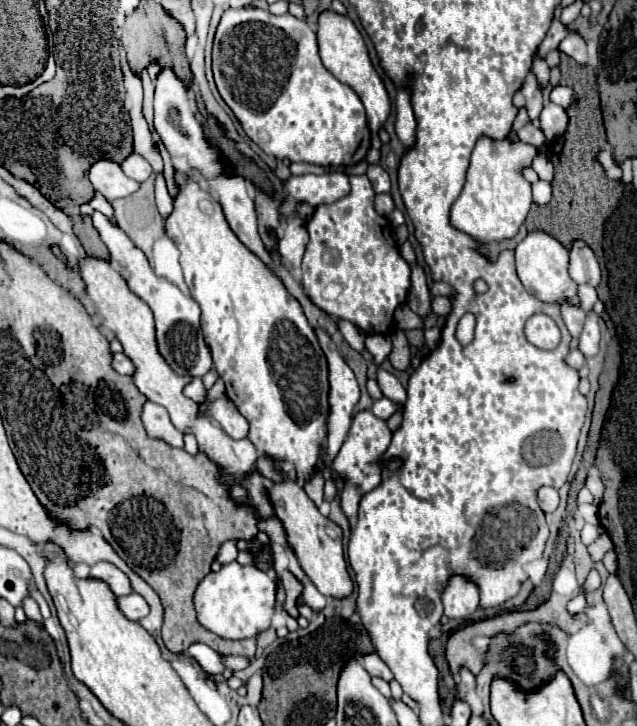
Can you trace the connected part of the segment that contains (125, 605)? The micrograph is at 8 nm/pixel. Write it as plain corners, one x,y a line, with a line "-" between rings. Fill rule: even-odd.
135,592
117,598
117,606
123,612
123,616
129,618
129,620
141,620
143,616
149,614
147,602
139,594
135,594

